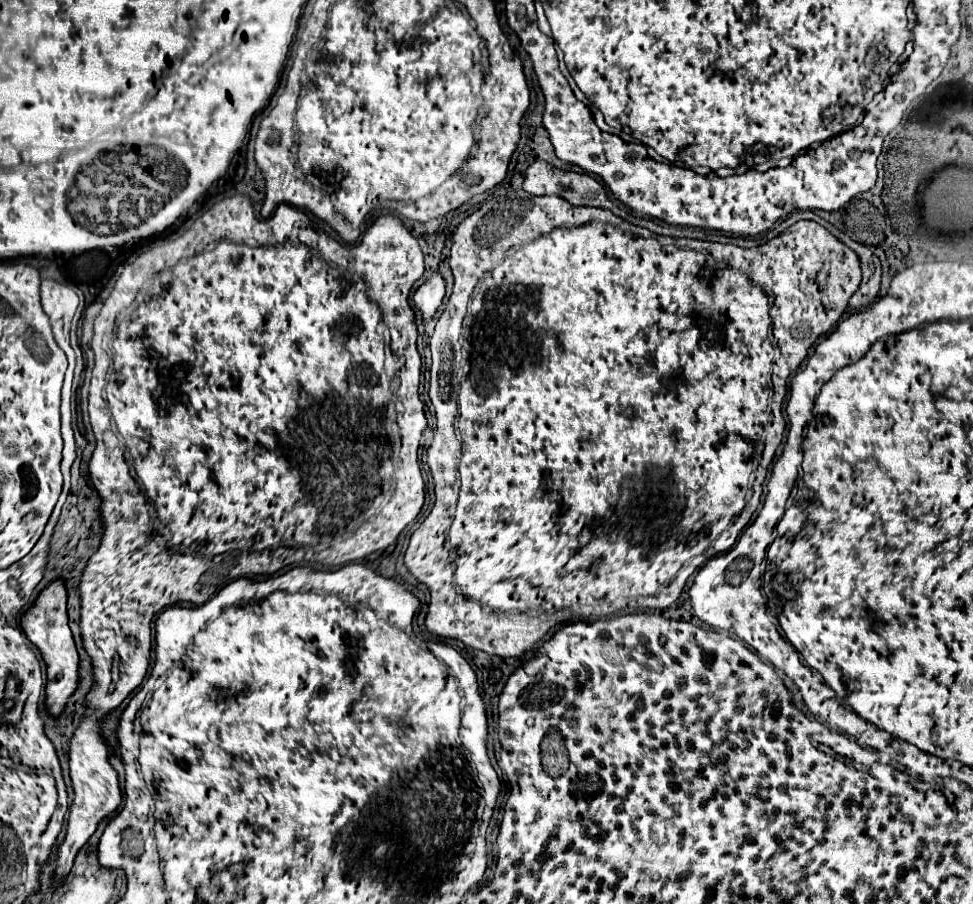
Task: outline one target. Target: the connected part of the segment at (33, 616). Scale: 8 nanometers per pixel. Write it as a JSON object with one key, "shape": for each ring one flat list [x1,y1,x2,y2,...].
{"shape":[[55,578,49,582,37,596,37,600,25,610,21,616,21,626,27,634,27,638,39,648,45,666,47,666,47,696,45,696,45,706,47,712,53,720,57,720,65,708,69,698,75,694,79,686,79,652,73,640,73,632,69,628,69,616,67,616,67,590,65,590,65,580]]}

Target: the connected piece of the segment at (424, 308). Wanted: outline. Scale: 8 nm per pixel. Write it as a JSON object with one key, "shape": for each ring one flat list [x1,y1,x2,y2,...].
{"shape":[[433,274,429,280,425,280,425,284,421,284,415,290,413,302,421,310,423,324,427,324,435,316,437,308,441,306,443,296,445,296,445,282,443,282,443,278,439,274]]}

